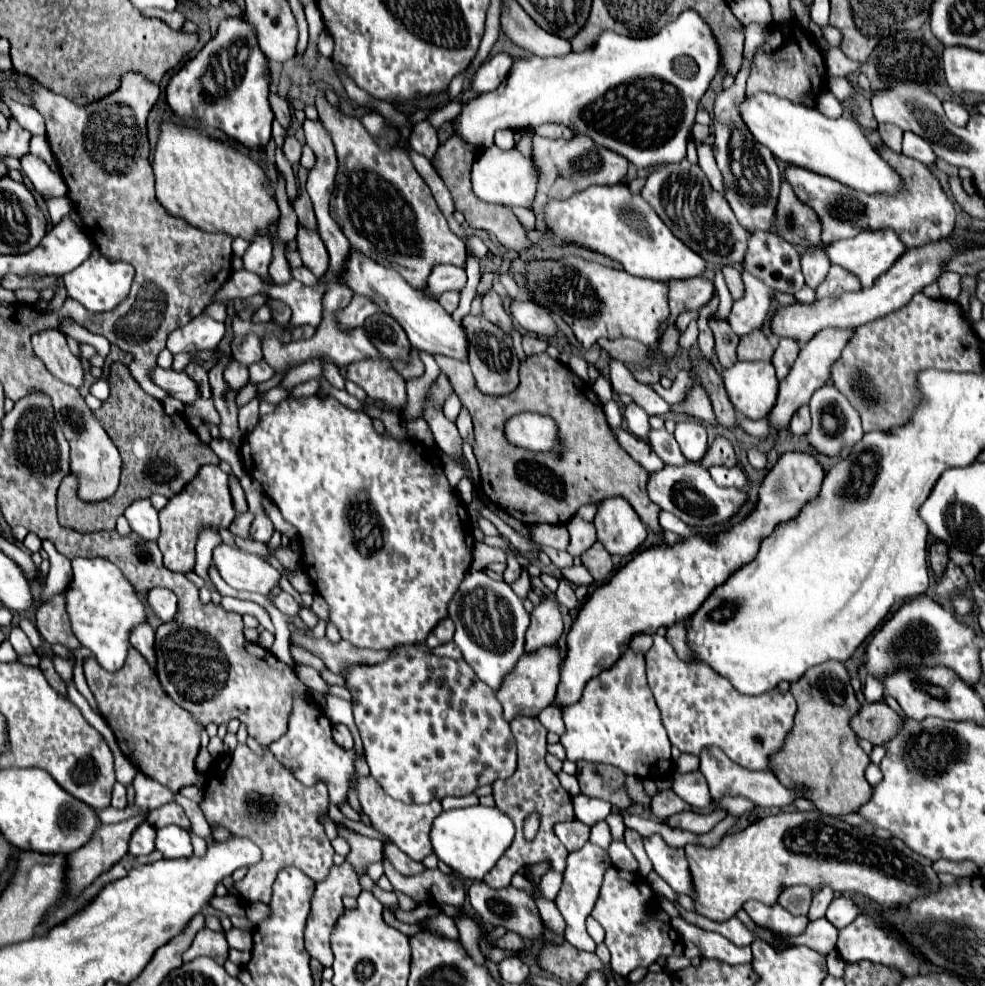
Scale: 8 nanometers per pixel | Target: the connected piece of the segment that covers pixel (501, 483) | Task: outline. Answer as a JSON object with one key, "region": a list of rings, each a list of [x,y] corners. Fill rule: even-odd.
{"region":[[[546,352],[536,354],[532,358],[526,358],[526,362],[522,362],[520,386],[512,394],[486,396],[478,390],[468,362],[460,362],[460,360],[454,360],[448,356],[440,356],[440,354],[434,356],[434,360],[438,362],[440,370],[450,378],[454,392],[458,394],[462,406],[472,416],[474,454],[476,454],[476,460],[478,460],[478,466],[482,472],[482,490],[490,502],[494,502],[498,508],[502,508],[504,512],[508,512],[510,516],[514,516],[522,524],[540,524],[540,522],[566,524],[576,514],[576,510],[584,504],[600,502],[606,496],[624,496],[632,504],[632,508],[638,512],[640,520],[646,526],[650,526],[654,532],[660,532],[660,528],[658,528],[658,510],[660,508],[654,502],[650,502],[650,498],[646,494],[646,482],[648,482],[650,472],[642,470],[642,466],[638,466],[638,462],[632,462],[632,458],[626,454],[626,450],[622,450],[622,446],[618,446],[618,440],[614,438],[614,432],[606,422],[602,402],[598,400],[598,396],[594,394],[590,384],[586,384],[582,378],[578,378],[566,364],[550,358]],[[526,410],[548,414],[558,422],[560,438],[566,446],[566,452],[560,460],[554,454],[534,454],[534,452],[528,452],[524,448],[516,448],[516,446],[506,442],[504,422],[510,416],[514,416],[518,412],[526,412]]]}

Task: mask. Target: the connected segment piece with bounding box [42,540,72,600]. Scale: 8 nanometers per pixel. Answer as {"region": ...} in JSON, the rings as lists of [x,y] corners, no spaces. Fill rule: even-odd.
{"region":[[[44,540],[42,546],[48,552],[48,560],[50,560],[50,572],[46,578],[42,598],[50,600],[54,594],[66,590],[66,586],[70,584],[70,578],[72,578],[72,568],[70,568],[70,560],[66,556],[62,556],[48,540]]]}

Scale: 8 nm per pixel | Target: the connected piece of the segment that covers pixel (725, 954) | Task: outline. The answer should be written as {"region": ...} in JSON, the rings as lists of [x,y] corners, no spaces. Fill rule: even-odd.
{"region":[[[672,918],[670,924],[684,940],[692,940],[696,946],[700,946],[704,958],[716,958],[716,960],[722,960],[728,964],[752,962],[750,946],[736,946],[728,938],[724,938],[716,932],[702,930],[698,926],[686,922],[684,918]]]}

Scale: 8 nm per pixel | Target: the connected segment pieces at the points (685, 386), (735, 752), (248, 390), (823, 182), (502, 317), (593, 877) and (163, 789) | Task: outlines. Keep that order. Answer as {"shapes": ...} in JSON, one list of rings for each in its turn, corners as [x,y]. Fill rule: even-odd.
{"shapes":[[[[680,370],[677,373],[676,379],[669,389],[663,388],[660,384],[652,386],[666,402],[670,404],[678,403],[685,399],[688,392],[693,387],[693,380],[686,370]]],[[[652,634],[652,638],[654,646],[646,654],[646,674],[672,746],[698,756],[704,746],[714,744],[744,768],[770,770],[770,754],[782,748],[794,722],[796,702],[792,694],[780,694],[778,690],[760,696],[738,694],[726,678],[718,678],[708,666],[680,660],[662,634]]],[[[250,382],[250,386],[242,388],[242,392],[238,392],[238,396],[236,396],[236,406],[242,408],[242,406],[248,404],[252,398],[256,398],[256,386]]],[[[878,148],[882,158],[894,166],[894,170],[904,178],[906,190],[898,196],[886,196],[886,194],[862,194],[856,192],[832,178],[814,174],[806,168],[798,166],[788,166],[784,172],[784,178],[790,182],[794,188],[796,196],[812,206],[816,214],[822,220],[822,242],[830,244],[838,238],[852,238],[860,234],[860,230],[882,230],[882,228],[892,228],[902,244],[906,248],[916,248],[931,242],[938,242],[942,238],[948,238],[952,228],[954,228],[954,206],[948,200],[948,196],[942,192],[938,180],[930,174],[930,170],[912,158],[906,158],[904,154],[896,154],[892,150]]],[[[488,290],[488,292],[482,296],[482,314],[484,314],[490,322],[494,322],[494,324],[500,326],[502,330],[506,330],[506,334],[512,334],[512,332],[516,330],[512,316],[504,310],[502,300],[500,300],[500,296],[498,296],[494,290]]],[[[590,842],[584,848],[580,848],[576,852],[570,852],[570,856],[568,856],[566,870],[564,870],[564,882],[562,882],[562,888],[560,888],[558,896],[556,896],[556,906],[558,906],[558,910],[562,912],[562,916],[566,920],[566,934],[564,934],[564,938],[572,946],[576,946],[578,950],[594,952],[594,948],[596,948],[594,940],[590,938],[590,934],[587,932],[585,922],[593,910],[596,898],[598,898],[602,876],[604,876],[604,872],[610,866],[612,866],[612,862],[610,862],[608,850],[604,850],[600,846],[594,846]]],[[[138,772],[134,778],[134,790],[136,790],[134,804],[150,808],[150,810],[164,806],[168,802],[174,802],[174,798],[176,798],[176,792],[170,792],[168,786],[156,784],[154,780],[146,778],[142,772]]]]}

